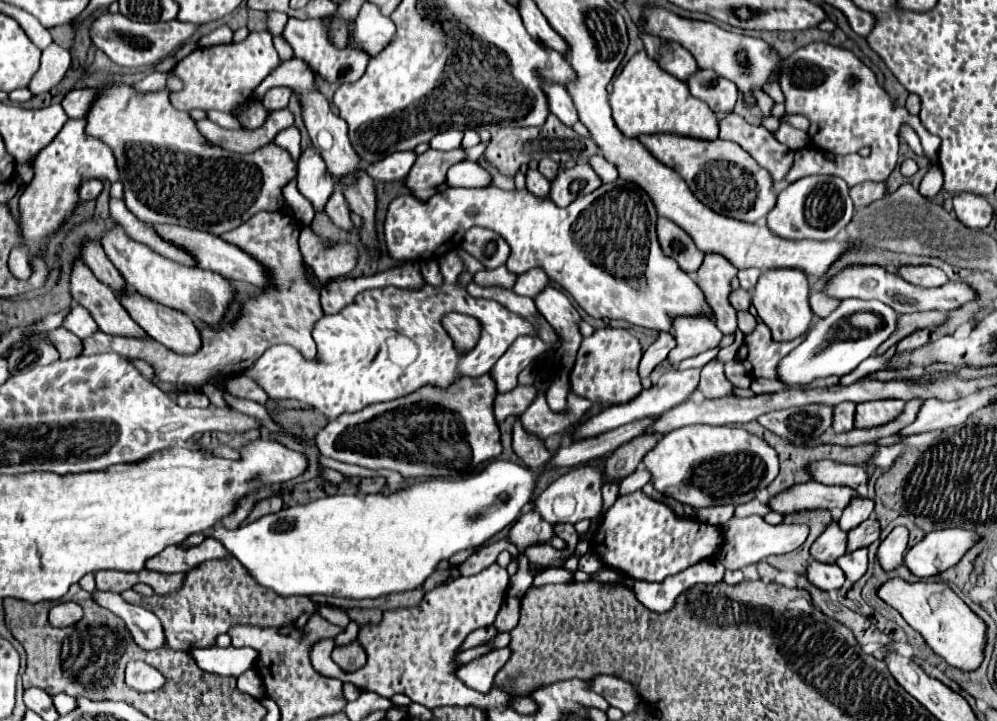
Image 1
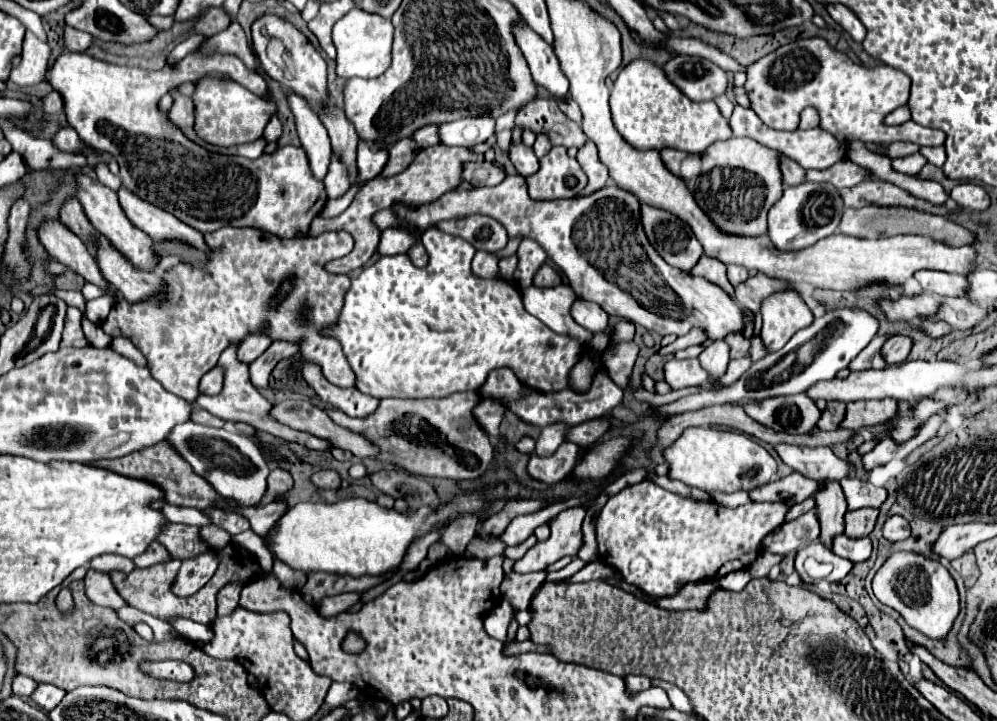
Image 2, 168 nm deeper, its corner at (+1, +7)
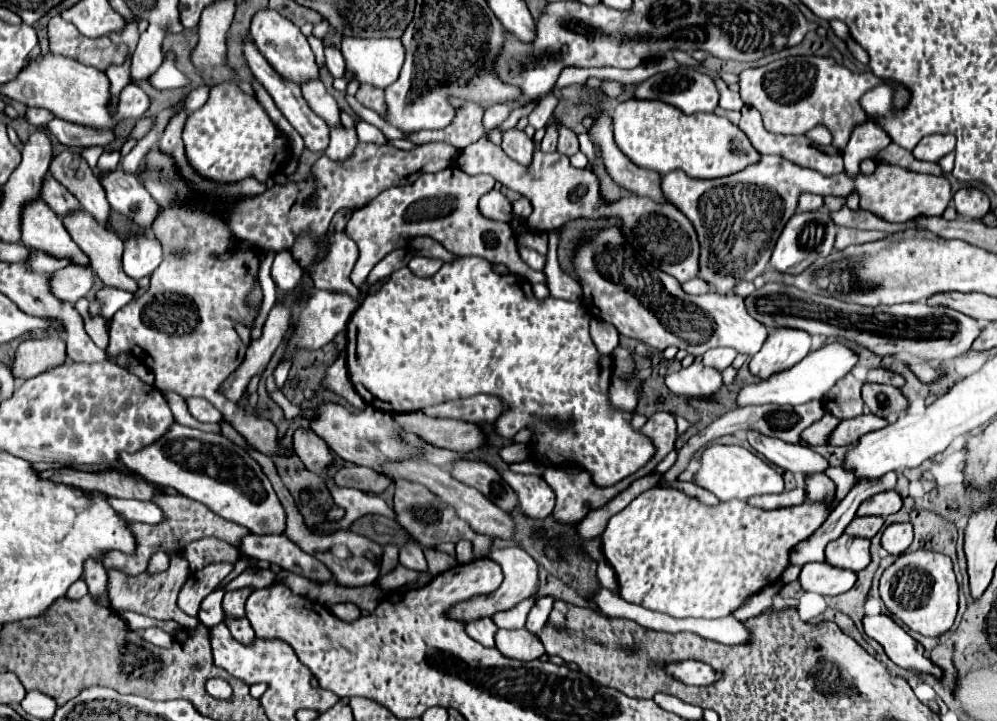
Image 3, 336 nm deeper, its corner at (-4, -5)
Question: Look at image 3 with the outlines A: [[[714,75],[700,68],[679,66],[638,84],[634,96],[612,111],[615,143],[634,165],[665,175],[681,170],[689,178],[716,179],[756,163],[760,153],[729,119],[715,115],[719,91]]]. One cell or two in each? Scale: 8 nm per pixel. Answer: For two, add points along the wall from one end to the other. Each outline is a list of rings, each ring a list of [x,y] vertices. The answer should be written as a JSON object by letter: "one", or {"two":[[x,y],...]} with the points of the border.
{"A":{"two":[[633,97],[657,98],[687,114],[699,111],[713,112]]}}

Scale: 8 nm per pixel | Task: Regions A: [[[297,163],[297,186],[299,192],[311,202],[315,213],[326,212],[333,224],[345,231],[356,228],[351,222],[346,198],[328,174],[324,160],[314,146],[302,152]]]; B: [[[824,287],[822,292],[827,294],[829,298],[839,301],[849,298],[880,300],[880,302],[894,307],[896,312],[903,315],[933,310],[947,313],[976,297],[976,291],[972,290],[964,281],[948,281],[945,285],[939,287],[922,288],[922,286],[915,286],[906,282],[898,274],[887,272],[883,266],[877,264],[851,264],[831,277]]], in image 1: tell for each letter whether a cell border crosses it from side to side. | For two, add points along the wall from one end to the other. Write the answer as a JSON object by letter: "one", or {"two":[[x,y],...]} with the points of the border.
{"A":{"two":[[337,188],[326,201],[324,210]]},"B":"one"}

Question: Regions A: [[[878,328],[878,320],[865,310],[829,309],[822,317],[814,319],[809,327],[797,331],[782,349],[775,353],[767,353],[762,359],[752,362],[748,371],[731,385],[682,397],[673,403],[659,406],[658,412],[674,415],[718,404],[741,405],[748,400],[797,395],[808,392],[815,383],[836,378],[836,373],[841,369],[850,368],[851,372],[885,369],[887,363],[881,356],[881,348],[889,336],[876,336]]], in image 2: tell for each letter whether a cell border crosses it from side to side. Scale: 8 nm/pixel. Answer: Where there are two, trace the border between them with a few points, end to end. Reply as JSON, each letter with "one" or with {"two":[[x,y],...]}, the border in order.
{"A":{"two":[[875,335],[847,365],[848,367]]}}

